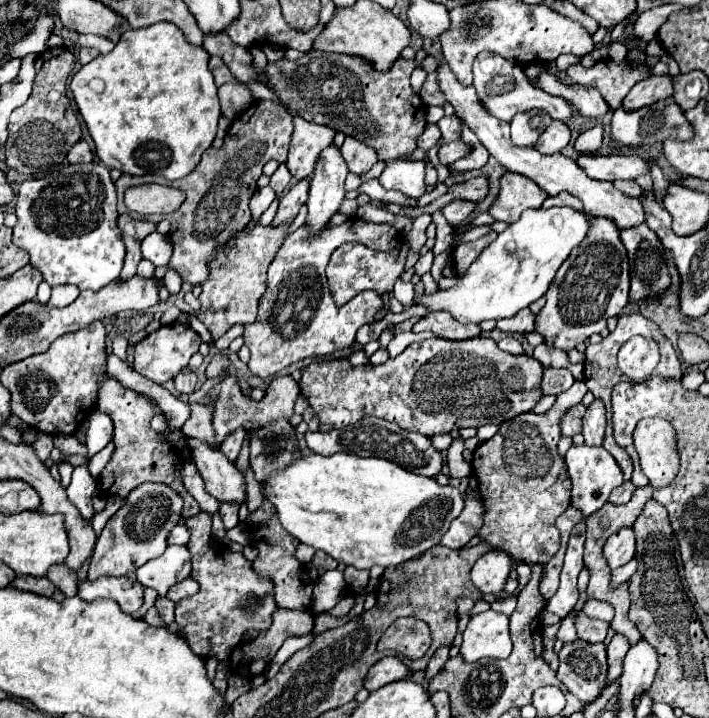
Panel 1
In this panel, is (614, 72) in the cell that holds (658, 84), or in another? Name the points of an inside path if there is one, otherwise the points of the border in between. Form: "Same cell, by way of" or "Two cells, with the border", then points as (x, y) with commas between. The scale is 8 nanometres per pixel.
Two cells, with the border (622, 108), (623, 99), (625, 99), (627, 93), (629, 93), (629, 91), (639, 81), (642, 81), (643, 79), (646, 79), (647, 77), (654, 75)

